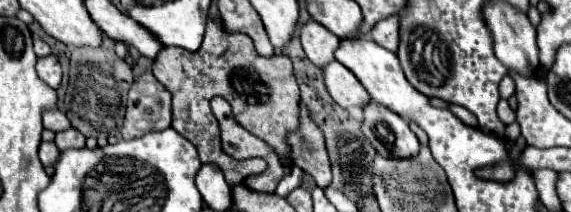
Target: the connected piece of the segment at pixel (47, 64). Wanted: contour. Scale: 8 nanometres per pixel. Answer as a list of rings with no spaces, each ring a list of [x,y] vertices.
[[[48,55],[48,57],[38,59],[36,71],[38,71],[38,77],[46,85],[50,85],[52,89],[58,89],[60,79],[62,79],[62,69],[60,69],[60,63],[58,63],[58,59],[54,55]]]

